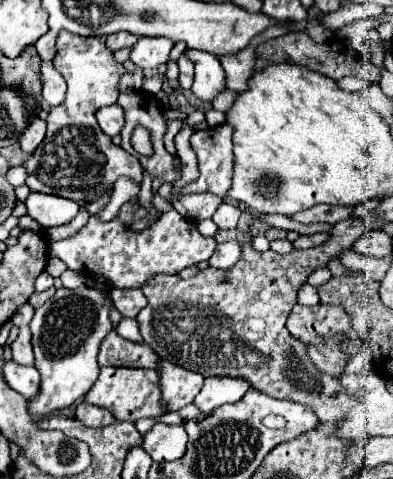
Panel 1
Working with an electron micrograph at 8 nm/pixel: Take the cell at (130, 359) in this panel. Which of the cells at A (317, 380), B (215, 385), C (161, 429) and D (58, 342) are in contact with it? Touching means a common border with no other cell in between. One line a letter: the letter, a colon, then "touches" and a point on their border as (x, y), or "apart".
A: touches (151, 349)
B: apart
C: apart
D: touches (99, 348)

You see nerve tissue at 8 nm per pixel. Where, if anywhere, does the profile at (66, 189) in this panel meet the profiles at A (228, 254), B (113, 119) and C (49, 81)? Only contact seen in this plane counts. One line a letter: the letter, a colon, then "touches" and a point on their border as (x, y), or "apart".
A: apart
B: touches (97, 120)
C: touches (65, 83)

